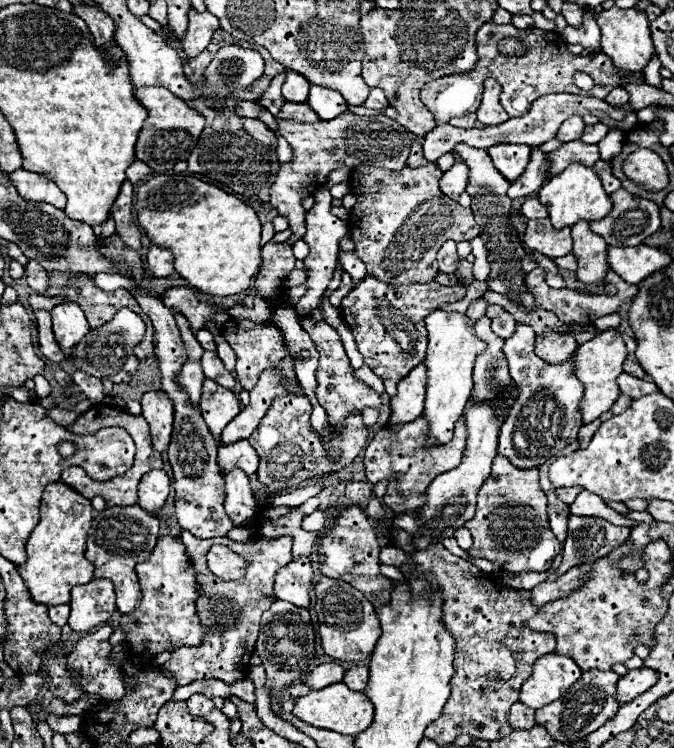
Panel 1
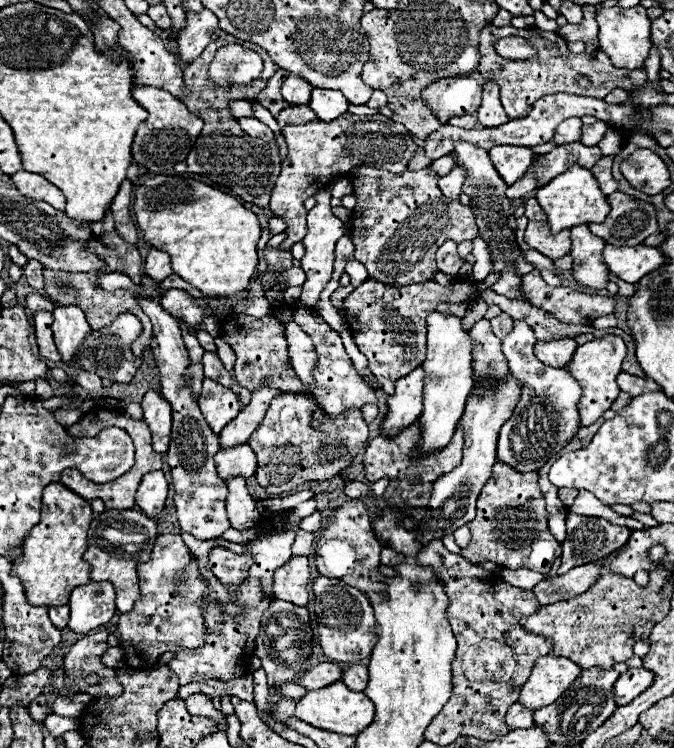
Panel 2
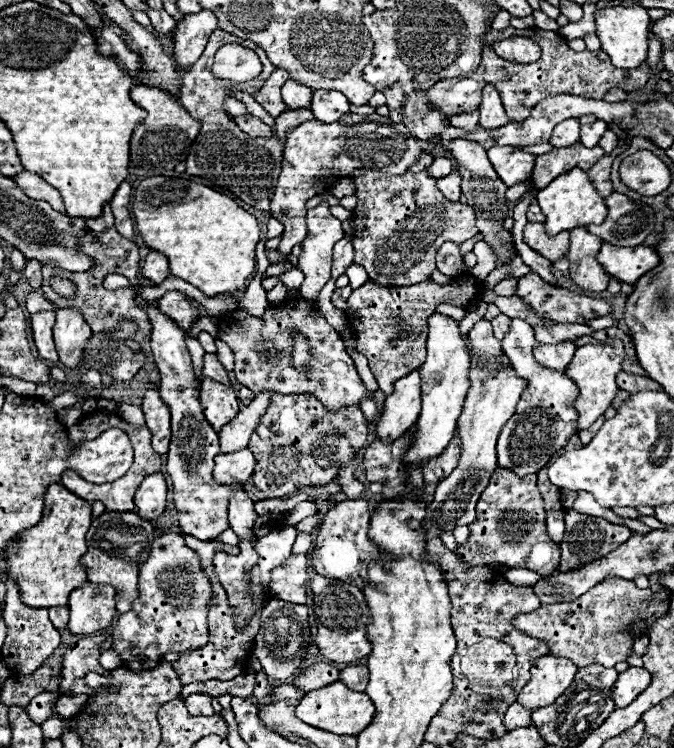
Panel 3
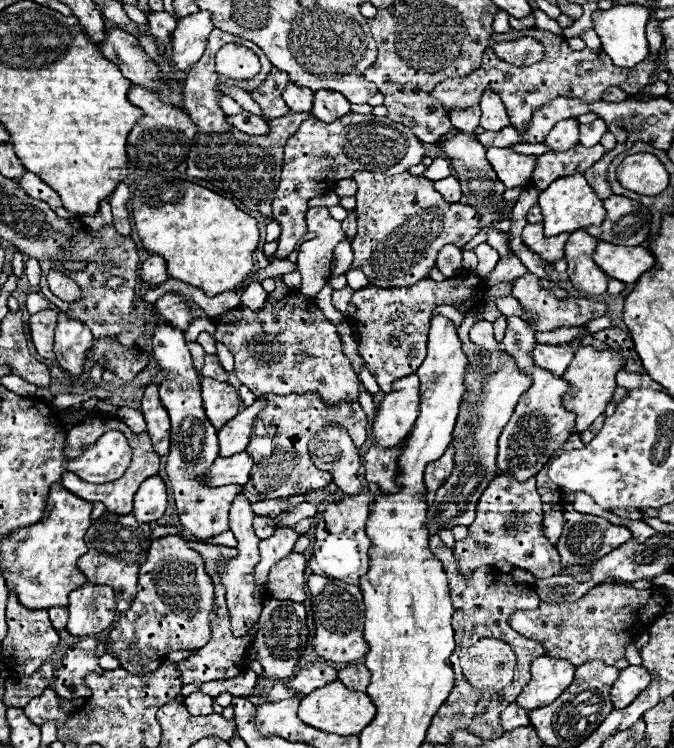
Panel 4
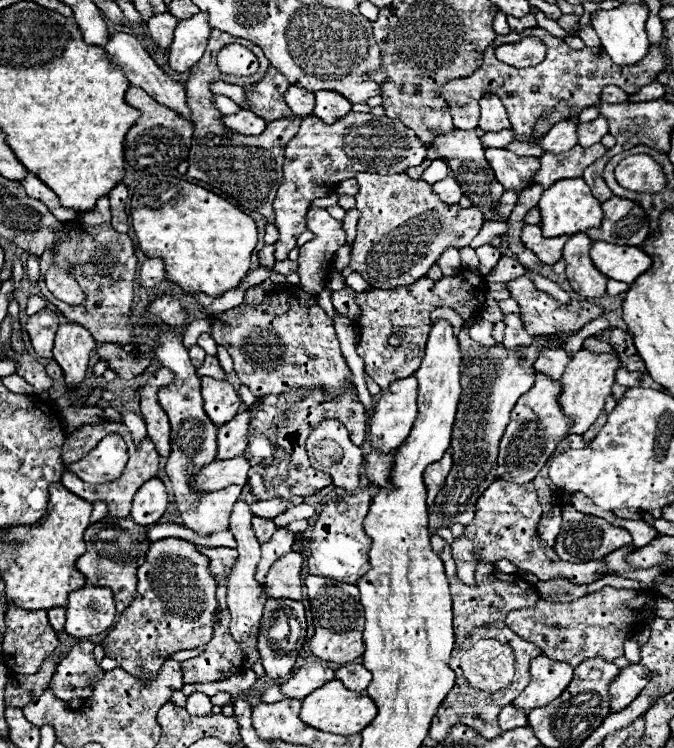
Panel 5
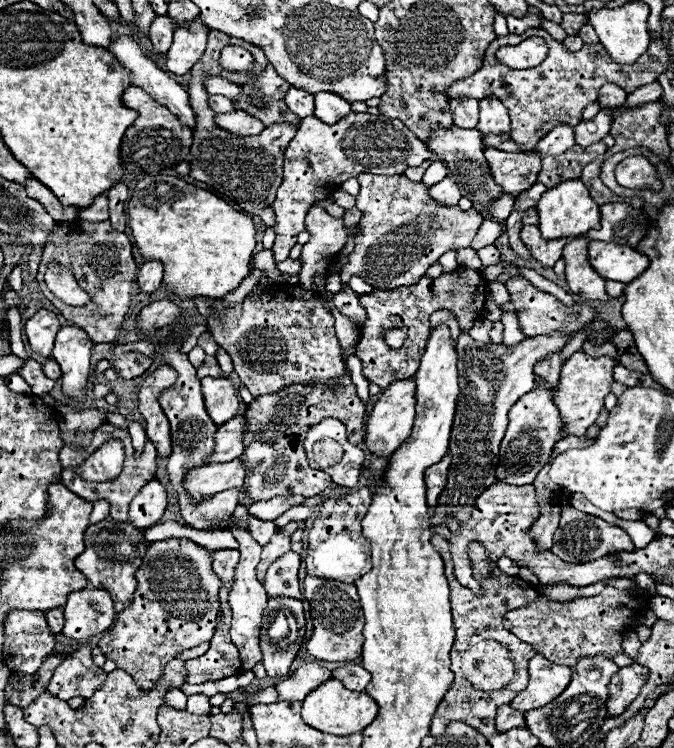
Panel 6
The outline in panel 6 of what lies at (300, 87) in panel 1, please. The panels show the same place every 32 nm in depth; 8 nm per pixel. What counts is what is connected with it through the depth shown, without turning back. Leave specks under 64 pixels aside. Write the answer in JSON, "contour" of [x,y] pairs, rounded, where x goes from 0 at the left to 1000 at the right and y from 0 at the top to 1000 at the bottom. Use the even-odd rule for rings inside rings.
{"contour":[[[445,118],[427,120],[424,139],[442,158],[457,158],[466,150],[466,128],[457,123],[445,123]]]}

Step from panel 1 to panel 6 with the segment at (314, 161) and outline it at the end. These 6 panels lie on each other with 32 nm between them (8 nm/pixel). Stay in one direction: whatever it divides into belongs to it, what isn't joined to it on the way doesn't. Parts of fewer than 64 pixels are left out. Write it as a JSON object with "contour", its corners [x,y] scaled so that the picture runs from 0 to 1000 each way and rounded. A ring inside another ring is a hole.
{"contour":[[[519,150],[510,160],[496,168],[481,166],[472,158],[454,158],[424,198],[420,219],[420,241],[407,267],[409,286],[409,324],[407,324],[407,350],[415,353],[427,348],[433,329],[439,326],[442,310],[451,307],[451,291],[466,270],[490,265],[504,246],[516,238],[528,238],[537,230],[585,235],[599,233],[602,225],[623,222],[638,214],[641,203],[626,187],[620,187],[593,160],[573,158],[567,152]]]}

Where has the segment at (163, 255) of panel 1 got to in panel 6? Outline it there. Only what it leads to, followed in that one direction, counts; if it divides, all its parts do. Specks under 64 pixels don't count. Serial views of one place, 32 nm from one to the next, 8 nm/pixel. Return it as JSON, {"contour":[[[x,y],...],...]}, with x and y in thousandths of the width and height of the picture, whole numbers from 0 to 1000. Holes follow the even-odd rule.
{"contour":[[[214,350],[208,356],[208,364],[205,364],[205,372],[202,372],[202,380],[205,380],[205,388],[214,390],[214,393],[228,393],[234,385],[237,385],[237,377],[240,377],[240,353],[237,350]]]}

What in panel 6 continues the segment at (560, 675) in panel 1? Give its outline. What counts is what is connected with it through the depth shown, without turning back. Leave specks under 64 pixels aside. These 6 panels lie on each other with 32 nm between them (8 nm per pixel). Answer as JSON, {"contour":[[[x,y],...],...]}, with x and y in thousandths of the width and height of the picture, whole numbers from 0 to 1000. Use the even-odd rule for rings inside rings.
{"contour":[[[795,874],[783,888],[786,912],[780,922],[769,925],[769,930],[757,939],[760,947],[772,952],[783,952],[801,947],[831,930],[849,906],[849,896],[843,890],[825,890],[807,877]]]}

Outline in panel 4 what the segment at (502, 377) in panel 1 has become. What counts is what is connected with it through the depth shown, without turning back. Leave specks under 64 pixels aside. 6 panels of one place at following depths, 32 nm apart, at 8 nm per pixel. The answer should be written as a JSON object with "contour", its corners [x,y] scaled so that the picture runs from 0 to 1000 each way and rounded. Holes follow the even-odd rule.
{"contour":[[[712,428],[703,433],[703,439],[697,441],[697,452],[703,460],[709,460],[718,468],[739,468],[742,465],[742,460],[730,449],[730,433],[721,428]]]}

